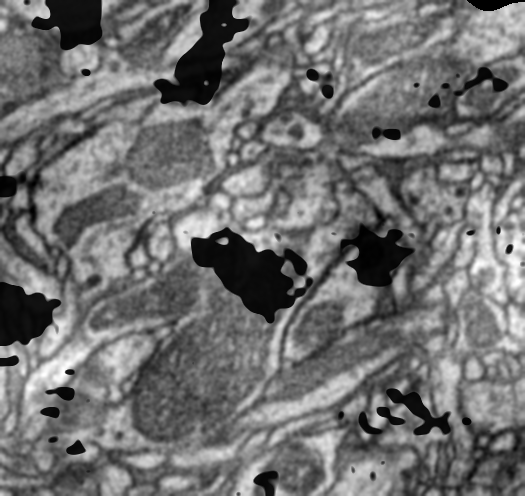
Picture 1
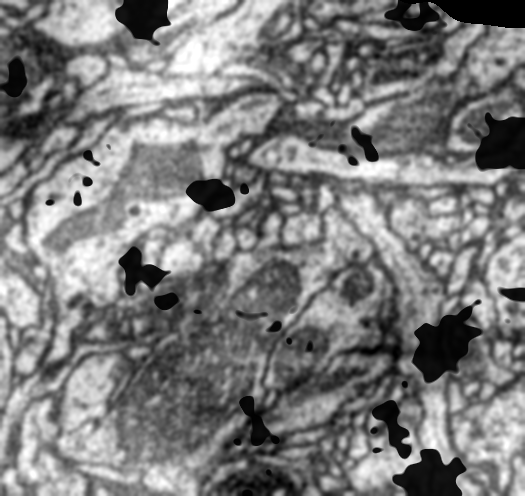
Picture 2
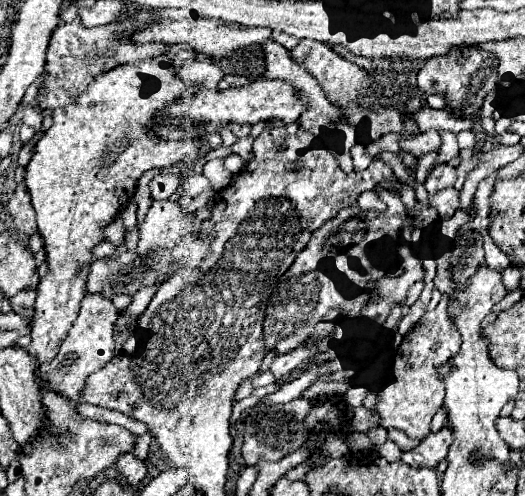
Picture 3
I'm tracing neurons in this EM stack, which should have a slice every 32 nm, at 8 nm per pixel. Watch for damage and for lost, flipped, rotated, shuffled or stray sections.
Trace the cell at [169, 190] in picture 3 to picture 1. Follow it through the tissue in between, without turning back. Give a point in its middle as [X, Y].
[161, 245]

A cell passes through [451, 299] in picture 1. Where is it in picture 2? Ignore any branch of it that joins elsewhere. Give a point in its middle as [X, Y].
[449, 307]

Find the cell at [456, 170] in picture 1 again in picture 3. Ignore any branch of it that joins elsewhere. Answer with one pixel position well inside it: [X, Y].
[429, 141]

